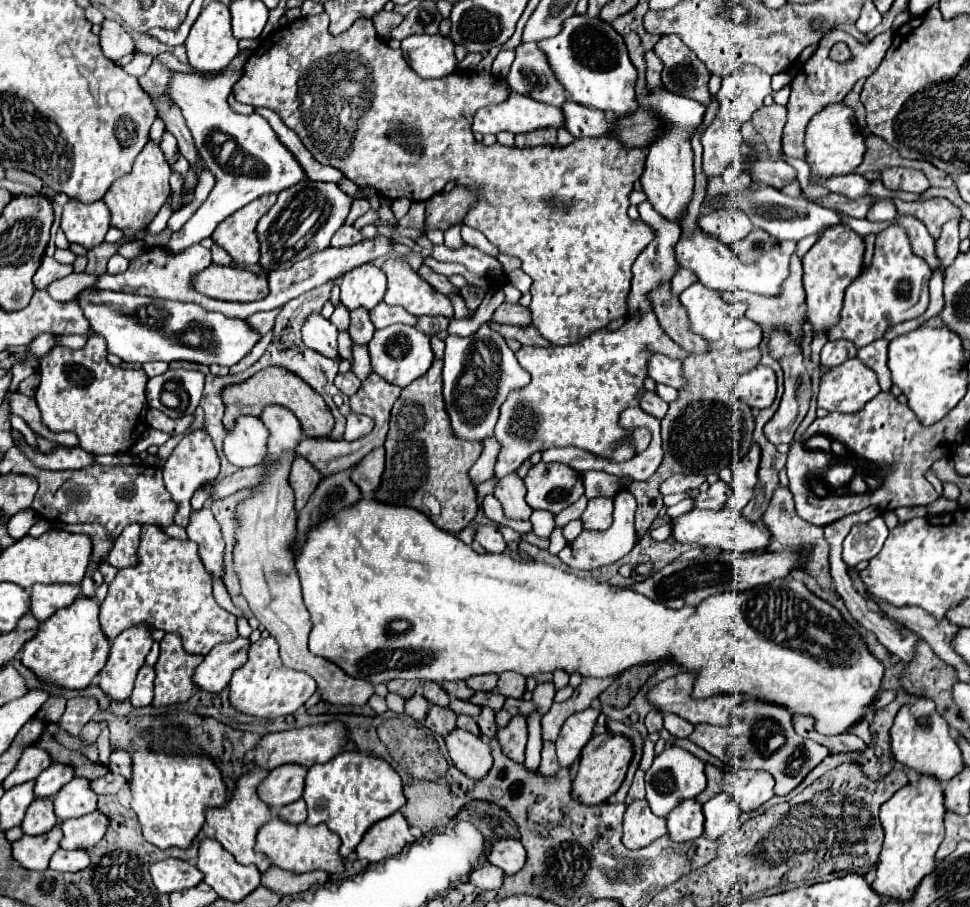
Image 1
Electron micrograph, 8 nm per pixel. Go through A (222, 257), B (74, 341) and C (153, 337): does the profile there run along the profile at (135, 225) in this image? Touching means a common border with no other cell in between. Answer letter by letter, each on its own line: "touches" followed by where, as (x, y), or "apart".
A: apart
B: apart
C: apart

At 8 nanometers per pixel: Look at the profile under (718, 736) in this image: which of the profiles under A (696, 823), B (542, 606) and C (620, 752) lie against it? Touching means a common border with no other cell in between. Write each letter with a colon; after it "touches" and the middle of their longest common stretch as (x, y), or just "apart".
A: apart
B: touches (769, 703)
C: apart

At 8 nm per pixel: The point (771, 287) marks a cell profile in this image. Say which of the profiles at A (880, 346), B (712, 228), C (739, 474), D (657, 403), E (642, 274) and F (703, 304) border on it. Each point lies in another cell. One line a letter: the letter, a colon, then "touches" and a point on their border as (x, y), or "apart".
A: apart
B: touches (710, 235)
C: apart
D: apart
E: touches (674, 254)
F: touches (707, 286)

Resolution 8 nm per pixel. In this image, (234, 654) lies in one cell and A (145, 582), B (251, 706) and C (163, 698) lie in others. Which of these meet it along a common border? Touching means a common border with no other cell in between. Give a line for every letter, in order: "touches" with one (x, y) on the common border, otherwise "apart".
A: touches (220, 643)
B: touches (239, 666)
C: touches (193, 672)

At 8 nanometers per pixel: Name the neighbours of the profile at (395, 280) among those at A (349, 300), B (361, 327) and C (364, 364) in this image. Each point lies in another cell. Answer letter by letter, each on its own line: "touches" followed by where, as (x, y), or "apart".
A: touches (386, 283)
B: apart
C: apart

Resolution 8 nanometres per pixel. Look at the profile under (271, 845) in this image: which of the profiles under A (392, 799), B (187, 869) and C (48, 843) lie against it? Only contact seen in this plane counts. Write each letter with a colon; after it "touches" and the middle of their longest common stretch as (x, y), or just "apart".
A: touches (332, 832)
B: apart
C: apart

